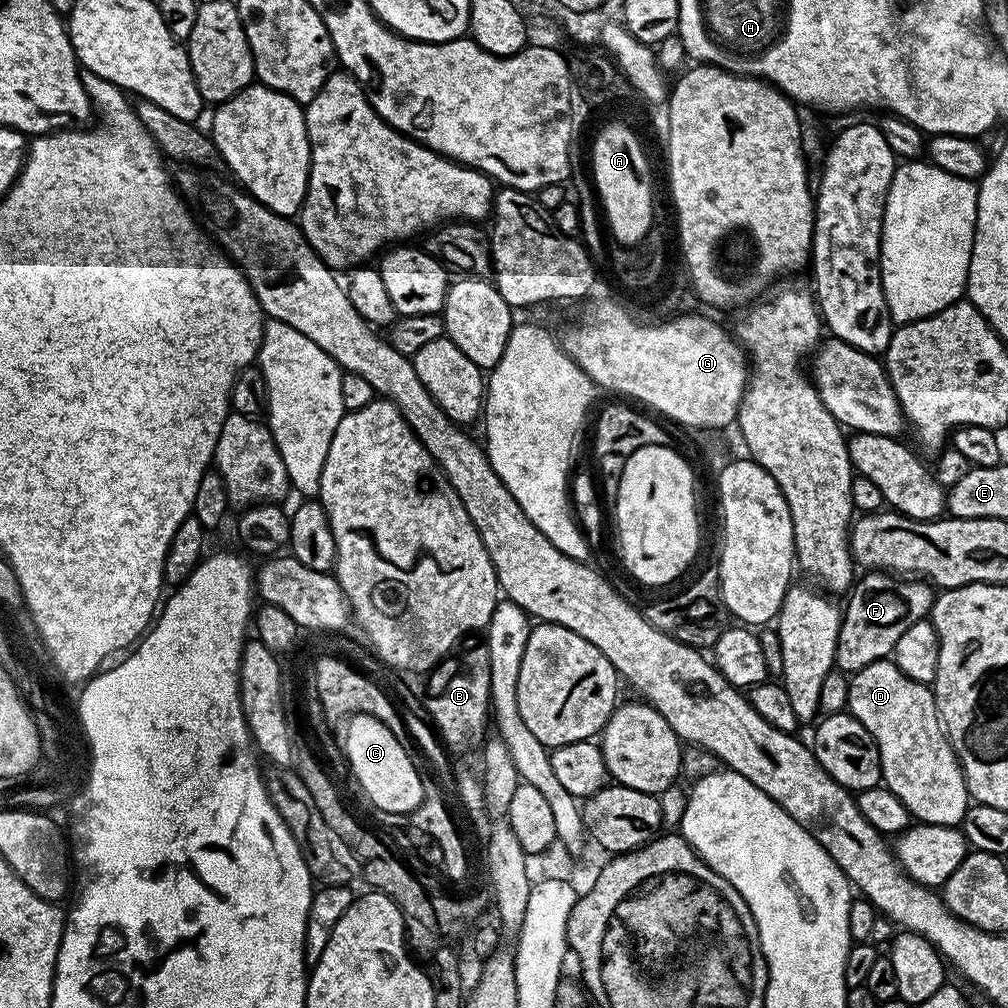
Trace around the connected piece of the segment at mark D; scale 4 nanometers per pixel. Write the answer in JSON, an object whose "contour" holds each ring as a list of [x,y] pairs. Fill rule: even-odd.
{"contour":[[[889,658],[870,662],[862,670],[851,673],[848,682],[847,711],[876,740],[880,755],[880,774],[883,787],[890,789],[906,806],[909,817],[915,818],[922,824],[937,824],[955,828],[963,825],[964,815],[970,803],[968,787],[960,759],[952,749],[948,740],[948,733],[940,722],[940,715],[936,709],[936,696],[929,685],[914,682],[914,678],[906,678],[902,670],[898,670],[895,660]]]}

